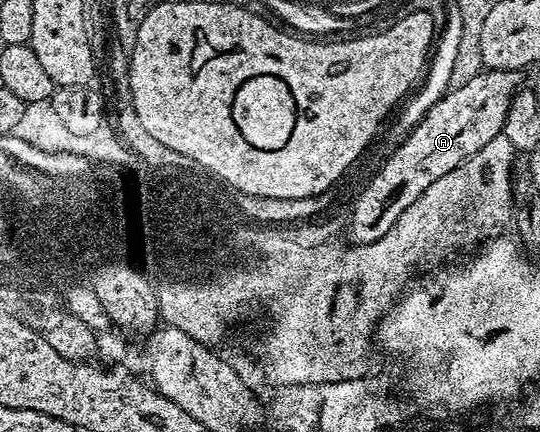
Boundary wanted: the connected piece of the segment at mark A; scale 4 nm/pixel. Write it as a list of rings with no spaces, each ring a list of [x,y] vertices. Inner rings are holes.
[[[484,68],[467,84],[464,84],[463,88],[445,93],[426,112],[420,124],[385,158],[386,162],[378,168],[377,175],[362,188],[361,195],[357,199],[352,199],[354,212],[351,231],[355,246],[371,244],[383,237],[395,224],[395,220],[399,220],[399,216],[403,216],[403,212],[411,208],[411,204],[415,204],[415,200],[419,200],[419,196],[423,196],[423,192],[427,192],[427,188],[431,188],[435,180],[439,180],[439,176],[447,176],[447,172],[462,166],[467,159],[475,156],[475,152],[479,152],[484,146],[491,144],[491,140],[499,137],[505,129],[507,108],[511,108],[511,100],[517,95],[522,85],[521,77],[523,74],[520,70]]]

